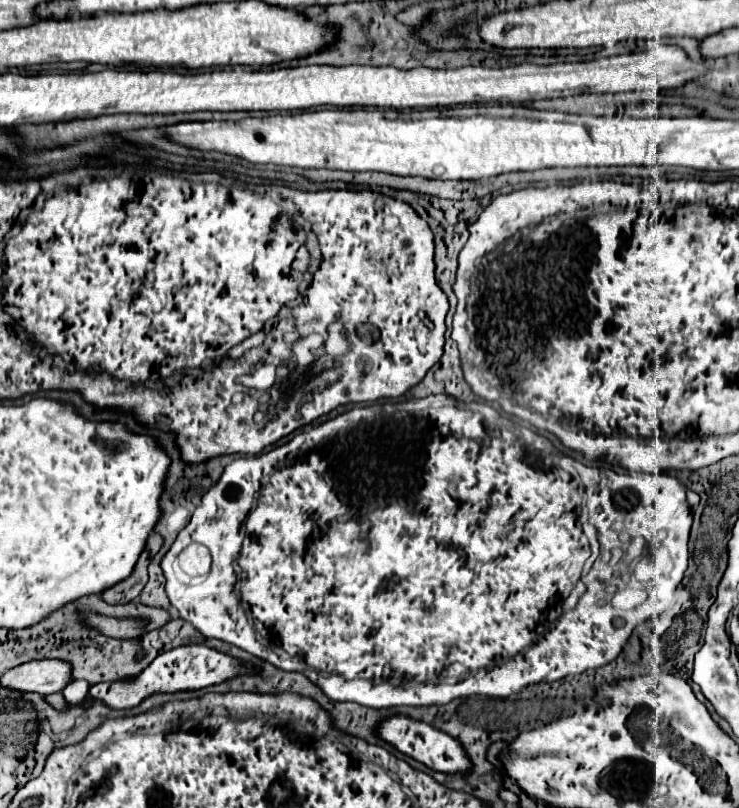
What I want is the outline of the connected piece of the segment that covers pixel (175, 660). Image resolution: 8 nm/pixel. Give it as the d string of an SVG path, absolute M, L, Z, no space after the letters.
M179 646L173 648L171 652L163 652L161 656L151 662L135 680L131 682L103 682L103 684L93 684L89 688L89 696L101 698L105 704L117 710L133 708L137 706L143 698L147 698L151 692L177 692L177 690L199 690L211 684L219 684L223 680L229 680L237 674L251 672L251 664L243 664L227 654L221 654L209 646Z

